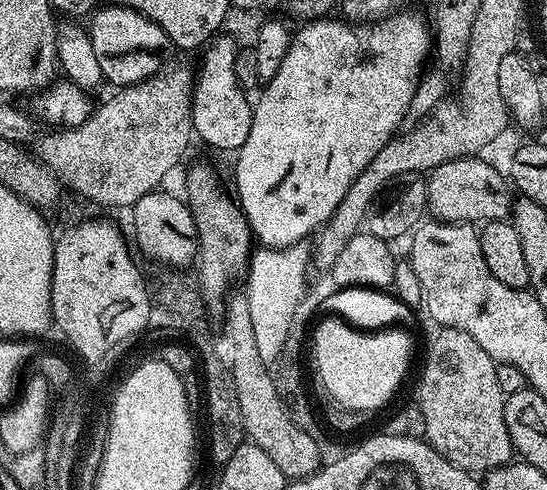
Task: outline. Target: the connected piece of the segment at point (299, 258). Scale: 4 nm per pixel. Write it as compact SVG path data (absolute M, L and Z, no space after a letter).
M305 242L287 245L283 249L262 247L251 254L244 292L255 331L256 351L267 365L273 364L287 348L286 341L306 289L306 265L308 269L311 259L311 248Z

